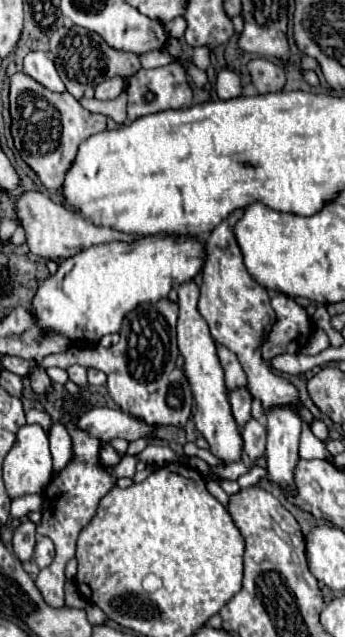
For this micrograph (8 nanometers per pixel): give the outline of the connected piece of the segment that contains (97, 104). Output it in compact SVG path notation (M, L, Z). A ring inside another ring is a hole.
M125 78L125 90L115 98L115 100L107 100L107 102L101 102L101 100L95 100L95 98L81 98L81 106L91 110L91 112L99 112L99 114L105 114L109 118L113 118L117 124L123 124L125 118L127 118L127 84L129 84L129 78Z

